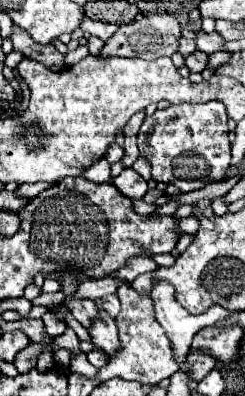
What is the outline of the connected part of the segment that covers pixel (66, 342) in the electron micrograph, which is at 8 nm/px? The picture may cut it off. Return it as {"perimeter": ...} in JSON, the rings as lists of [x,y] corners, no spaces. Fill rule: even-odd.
{"perimeter":[[[67,329],[61,337],[55,337],[55,343],[51,347],[47,347],[47,351],[55,351],[55,349],[69,349],[71,355],[77,355],[79,349],[79,339],[75,335],[73,329]]]}

